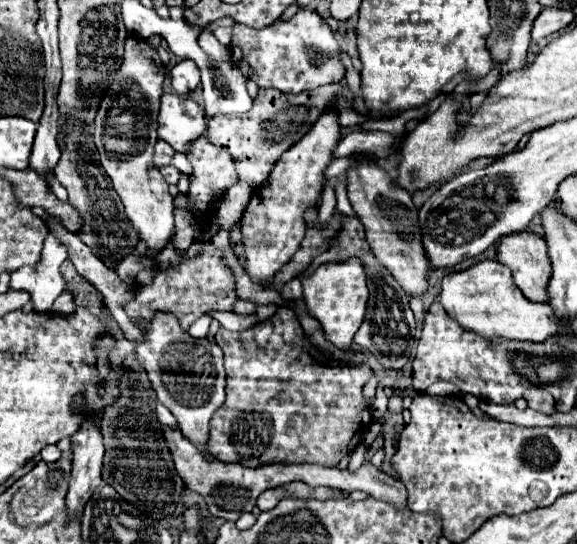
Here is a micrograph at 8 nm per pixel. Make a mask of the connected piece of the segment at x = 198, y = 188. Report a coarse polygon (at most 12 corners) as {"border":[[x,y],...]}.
{"border":[[205,137],[193,141],[189,191],[175,201],[209,215],[237,183],[233,159]]}

